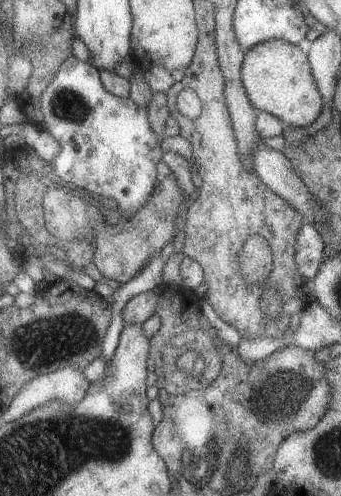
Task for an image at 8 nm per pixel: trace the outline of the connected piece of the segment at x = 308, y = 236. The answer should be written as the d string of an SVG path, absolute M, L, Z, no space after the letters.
M306 222L300 226L296 234L296 245L294 252L294 261L298 275L302 275L304 279L311 280L320 263L322 263L322 251L324 243L322 237L311 222Z

